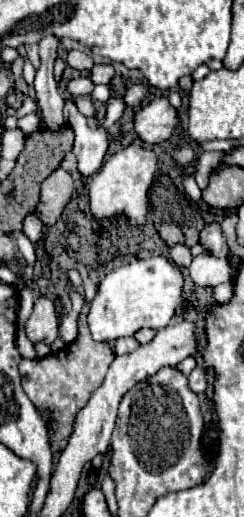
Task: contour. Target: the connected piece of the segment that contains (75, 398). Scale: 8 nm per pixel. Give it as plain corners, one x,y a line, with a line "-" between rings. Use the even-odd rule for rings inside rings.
88,303
82,309
80,333
74,343
66,345
60,353
52,353
42,359
20,361
20,375
22,375
24,391
28,391
28,397
34,403
34,407
40,411
40,415
46,419
50,417
48,437
50,437
50,449
54,453
66,447
76,413
86,405
90,393
102,385
104,375
116,357
108,343
96,343
90,337
90,331
86,327
86,313
88,313

